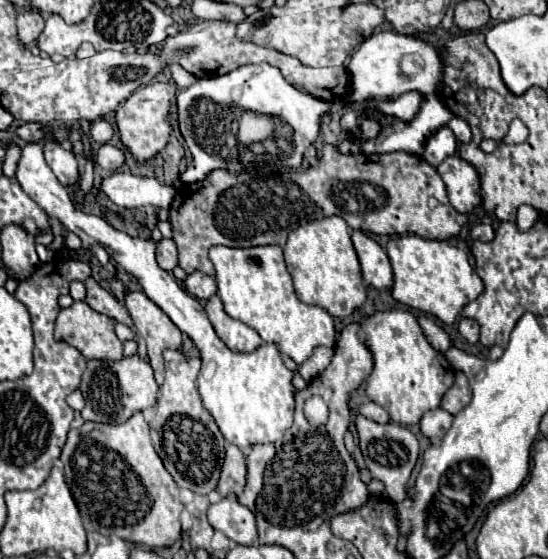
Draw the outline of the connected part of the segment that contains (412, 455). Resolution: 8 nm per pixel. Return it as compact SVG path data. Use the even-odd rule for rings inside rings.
M361 414L357 416L357 432L359 432L359 440L361 440L361 452L365 458L365 466L369 468L371 476L385 484L387 496L393 502L401 502L407 496L405 484L417 462L417 454L419 454L417 438L413 436L413 432L407 426L393 424L393 422L377 424L373 420L365 420L365 416L361 416Z

